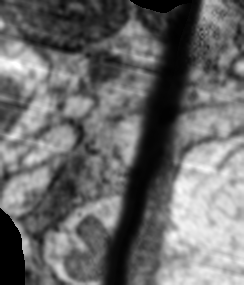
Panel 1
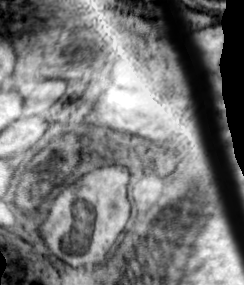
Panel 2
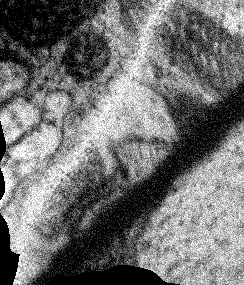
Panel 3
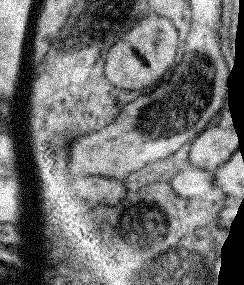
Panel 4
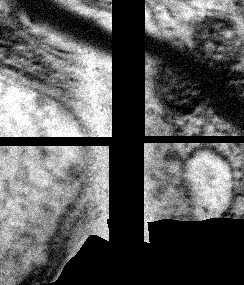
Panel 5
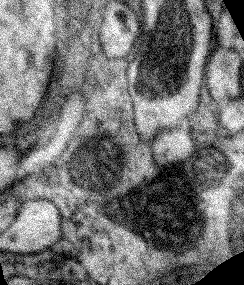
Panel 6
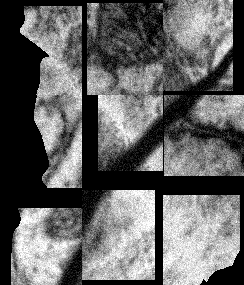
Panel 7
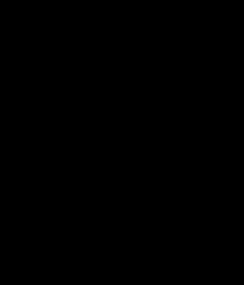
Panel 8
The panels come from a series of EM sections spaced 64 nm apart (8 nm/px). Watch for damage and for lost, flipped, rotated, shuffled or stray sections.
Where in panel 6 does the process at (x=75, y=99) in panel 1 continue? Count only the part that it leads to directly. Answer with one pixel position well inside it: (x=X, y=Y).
(x=236, y=114)

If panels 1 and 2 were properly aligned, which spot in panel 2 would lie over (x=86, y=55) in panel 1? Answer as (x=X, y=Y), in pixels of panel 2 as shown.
(x=77, y=30)

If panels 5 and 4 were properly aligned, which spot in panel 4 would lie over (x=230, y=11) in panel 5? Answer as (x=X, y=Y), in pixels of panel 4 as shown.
(x=179, y=230)

